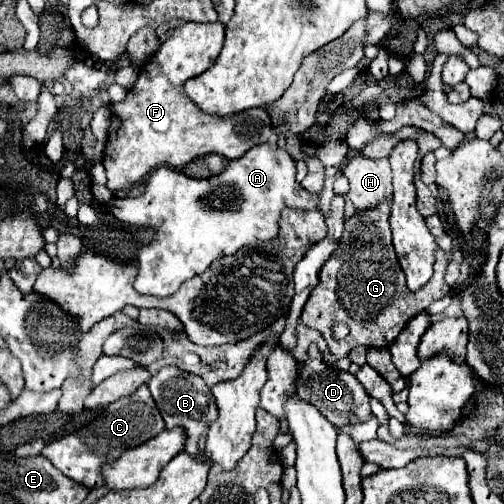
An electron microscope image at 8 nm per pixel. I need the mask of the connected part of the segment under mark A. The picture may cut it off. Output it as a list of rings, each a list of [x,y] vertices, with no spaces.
[[[258,144],[252,150],[248,150],[242,158],[230,160],[226,170],[210,180],[194,180],[168,166],[154,170],[148,178],[146,192],[142,196],[120,200],[120,204],[114,204],[112,200],[110,204],[110,212],[122,222],[152,226],[156,230],[156,240],[140,250],[138,258],[140,268],[134,280],[134,290],[150,296],[170,296],[180,288],[182,282],[206,272],[206,268],[214,260],[230,256],[232,252],[238,252],[244,246],[266,242],[272,240],[272,236],[278,236],[278,218],[284,208],[294,208],[294,210],[318,208],[318,196],[306,192],[294,180],[294,176],[296,176],[296,164],[290,158],[290,154],[284,148],[270,144]]]

